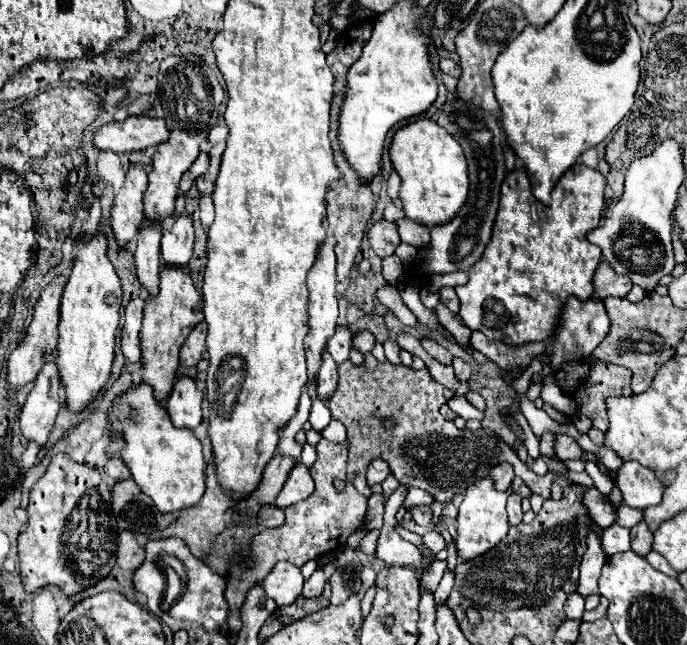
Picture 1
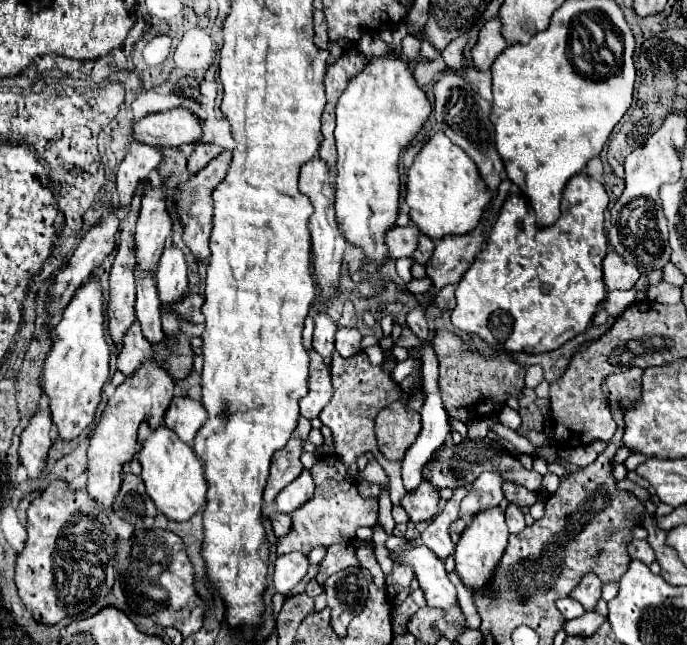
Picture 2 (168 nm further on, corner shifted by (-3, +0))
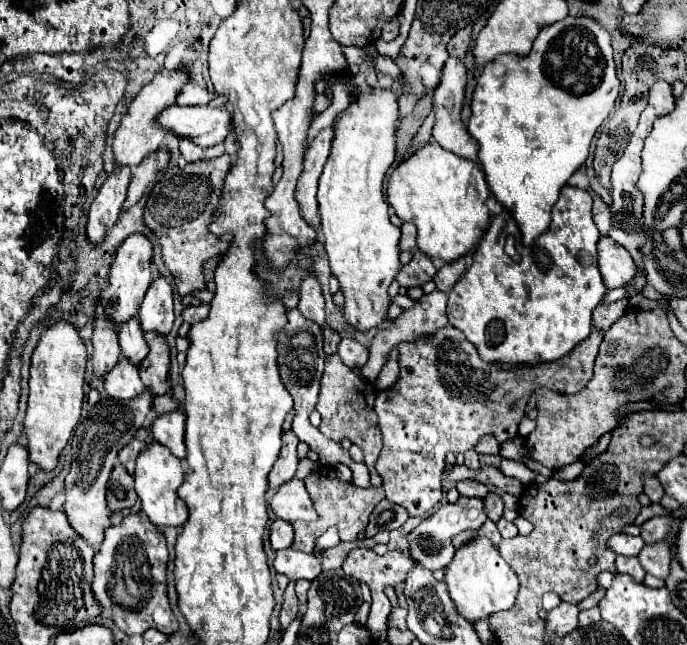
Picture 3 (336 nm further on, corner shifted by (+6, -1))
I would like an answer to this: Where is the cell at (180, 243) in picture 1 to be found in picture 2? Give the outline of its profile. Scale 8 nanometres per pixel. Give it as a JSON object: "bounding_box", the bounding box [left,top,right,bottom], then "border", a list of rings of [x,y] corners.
{"bounding_box":[157,244,187,304],"border":[[[175,244],[165,246],[157,268],[157,288],[163,304],[177,302],[187,292],[187,260],[185,252]]]}

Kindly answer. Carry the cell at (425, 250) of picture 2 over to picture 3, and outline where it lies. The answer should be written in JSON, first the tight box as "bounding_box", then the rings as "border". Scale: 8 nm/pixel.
{"bounding_box":[396,249,436,287],"border":[[[416,249],[412,261],[404,265],[396,275],[396,281],[402,287],[422,287],[424,283],[432,281],[434,275],[436,275],[436,267],[432,265],[432,259]]]}

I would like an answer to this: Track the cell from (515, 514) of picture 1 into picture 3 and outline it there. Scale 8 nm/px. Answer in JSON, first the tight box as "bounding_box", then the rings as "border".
{"bounding_box":[496,519,518,539],"border":[[[500,519],[500,521],[496,523],[496,527],[498,527],[498,531],[500,531],[500,535],[502,535],[504,539],[510,539],[510,537],[516,537],[516,535],[518,535],[516,525],[510,523],[510,521],[506,521],[506,519]]]}

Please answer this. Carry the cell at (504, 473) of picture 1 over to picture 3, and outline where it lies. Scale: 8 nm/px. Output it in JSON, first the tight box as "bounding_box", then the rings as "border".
{"bounding_box":[408,497,486,571],"border":[[[460,497],[456,503],[446,503],[442,505],[438,511],[434,511],[430,517],[426,517],[416,529],[412,529],[408,533],[408,549],[414,557],[414,561],[430,571],[436,571],[436,569],[444,569],[456,549],[452,545],[452,539],[454,535],[462,533],[462,531],[468,531],[468,529],[480,529],[480,525],[486,521],[486,513],[484,513],[484,501],[474,497],[474,499],[468,499],[468,497]]]}

